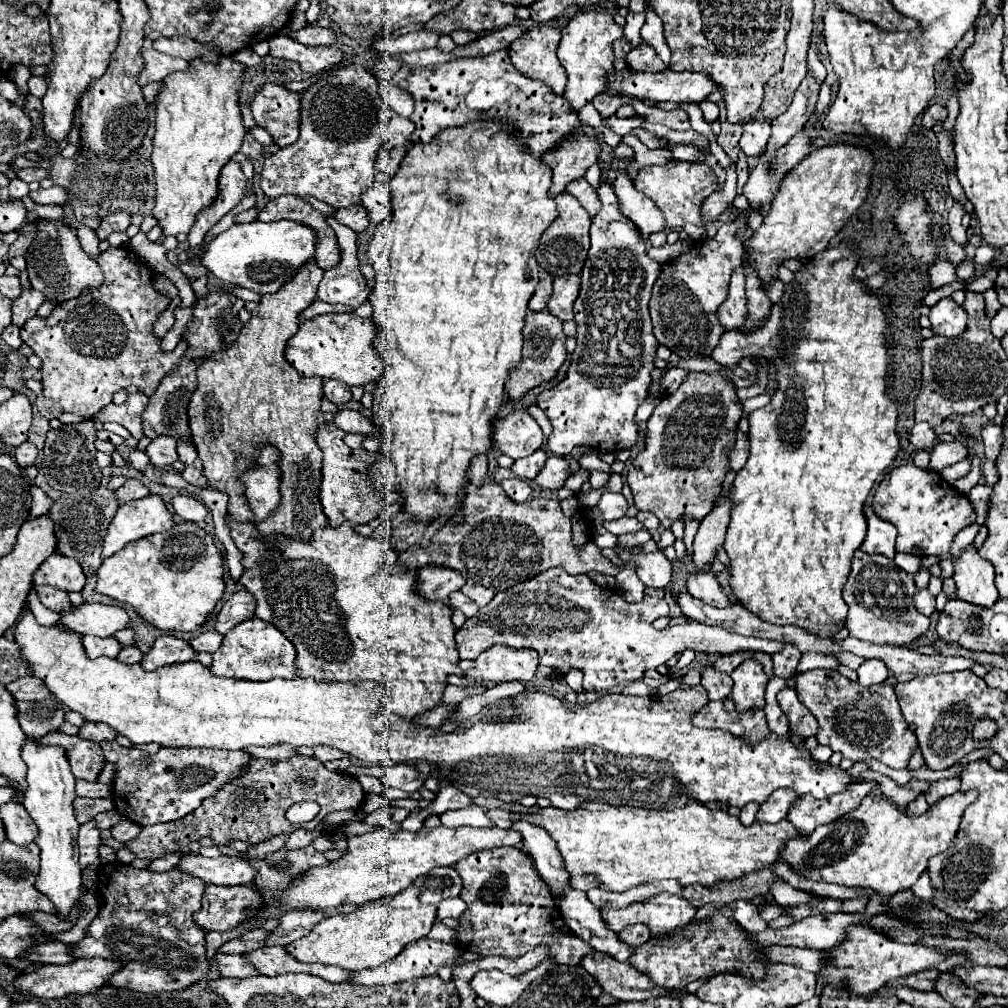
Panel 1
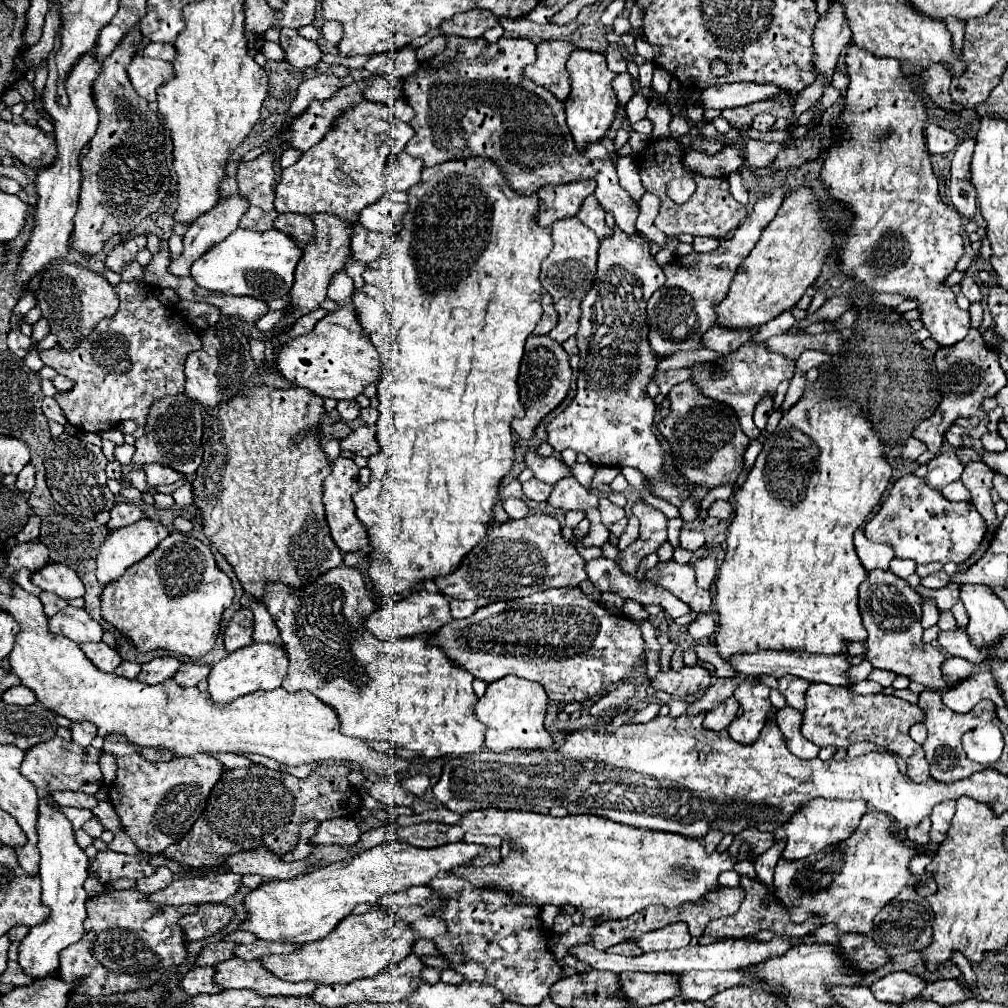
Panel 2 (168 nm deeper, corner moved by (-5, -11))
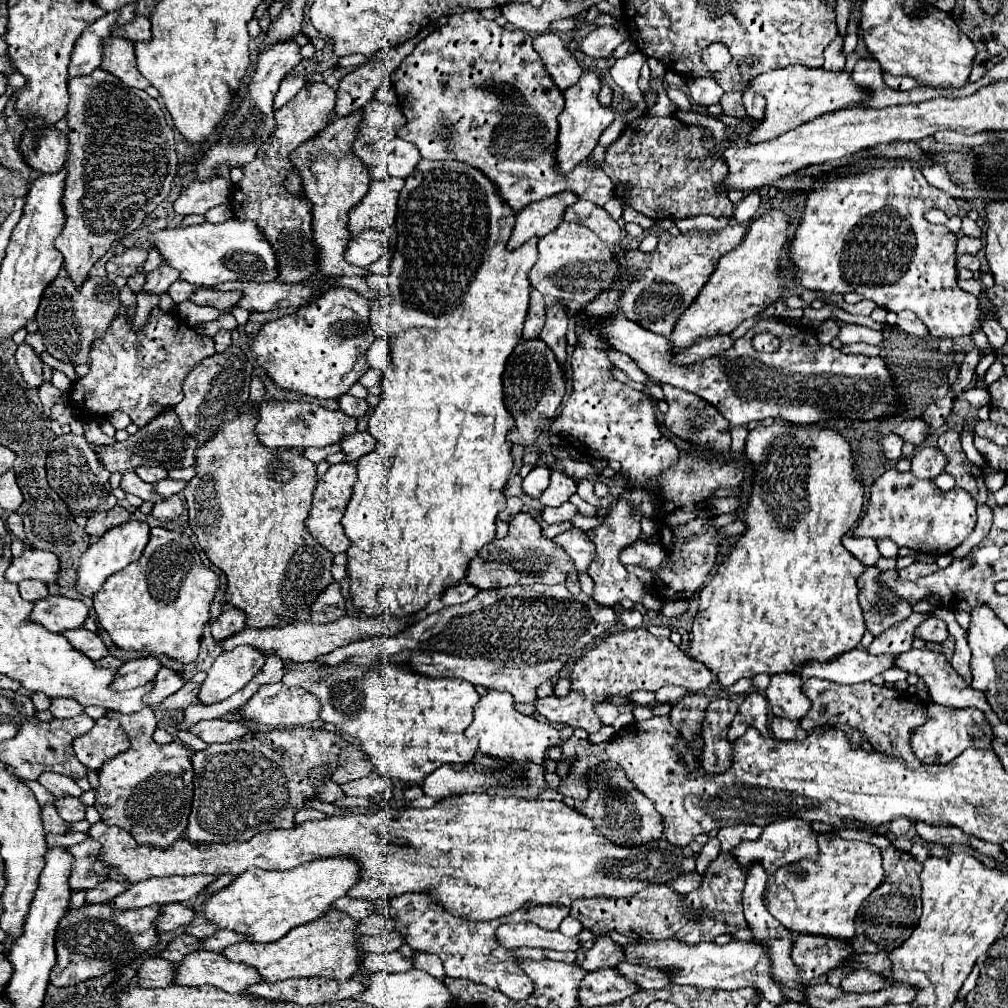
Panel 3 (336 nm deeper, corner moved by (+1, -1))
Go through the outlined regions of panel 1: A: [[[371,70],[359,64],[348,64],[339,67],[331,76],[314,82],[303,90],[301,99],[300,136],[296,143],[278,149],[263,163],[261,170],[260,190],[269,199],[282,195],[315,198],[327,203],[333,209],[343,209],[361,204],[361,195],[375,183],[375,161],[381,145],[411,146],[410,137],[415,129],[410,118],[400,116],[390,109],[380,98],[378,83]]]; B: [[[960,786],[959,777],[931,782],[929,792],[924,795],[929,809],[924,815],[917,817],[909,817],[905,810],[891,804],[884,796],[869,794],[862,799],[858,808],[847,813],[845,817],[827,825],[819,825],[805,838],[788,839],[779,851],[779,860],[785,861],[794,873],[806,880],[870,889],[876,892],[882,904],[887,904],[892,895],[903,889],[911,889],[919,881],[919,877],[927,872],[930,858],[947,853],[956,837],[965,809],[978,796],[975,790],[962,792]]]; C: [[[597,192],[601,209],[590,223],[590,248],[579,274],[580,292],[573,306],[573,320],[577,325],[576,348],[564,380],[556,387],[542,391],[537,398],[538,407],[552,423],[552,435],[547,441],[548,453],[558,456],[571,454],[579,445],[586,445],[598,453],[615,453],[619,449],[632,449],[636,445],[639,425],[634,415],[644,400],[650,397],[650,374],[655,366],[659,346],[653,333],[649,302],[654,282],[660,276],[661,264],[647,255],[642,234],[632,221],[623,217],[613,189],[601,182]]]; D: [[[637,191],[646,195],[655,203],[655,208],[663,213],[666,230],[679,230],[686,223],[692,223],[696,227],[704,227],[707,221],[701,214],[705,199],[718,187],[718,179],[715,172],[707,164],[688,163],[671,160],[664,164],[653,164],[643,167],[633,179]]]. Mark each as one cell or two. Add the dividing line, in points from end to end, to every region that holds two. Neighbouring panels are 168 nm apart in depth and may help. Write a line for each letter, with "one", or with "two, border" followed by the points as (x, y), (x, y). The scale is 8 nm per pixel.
A: one
B: two, border (961, 790), (944, 796), (935, 804), (929, 806)
C: one
D: one

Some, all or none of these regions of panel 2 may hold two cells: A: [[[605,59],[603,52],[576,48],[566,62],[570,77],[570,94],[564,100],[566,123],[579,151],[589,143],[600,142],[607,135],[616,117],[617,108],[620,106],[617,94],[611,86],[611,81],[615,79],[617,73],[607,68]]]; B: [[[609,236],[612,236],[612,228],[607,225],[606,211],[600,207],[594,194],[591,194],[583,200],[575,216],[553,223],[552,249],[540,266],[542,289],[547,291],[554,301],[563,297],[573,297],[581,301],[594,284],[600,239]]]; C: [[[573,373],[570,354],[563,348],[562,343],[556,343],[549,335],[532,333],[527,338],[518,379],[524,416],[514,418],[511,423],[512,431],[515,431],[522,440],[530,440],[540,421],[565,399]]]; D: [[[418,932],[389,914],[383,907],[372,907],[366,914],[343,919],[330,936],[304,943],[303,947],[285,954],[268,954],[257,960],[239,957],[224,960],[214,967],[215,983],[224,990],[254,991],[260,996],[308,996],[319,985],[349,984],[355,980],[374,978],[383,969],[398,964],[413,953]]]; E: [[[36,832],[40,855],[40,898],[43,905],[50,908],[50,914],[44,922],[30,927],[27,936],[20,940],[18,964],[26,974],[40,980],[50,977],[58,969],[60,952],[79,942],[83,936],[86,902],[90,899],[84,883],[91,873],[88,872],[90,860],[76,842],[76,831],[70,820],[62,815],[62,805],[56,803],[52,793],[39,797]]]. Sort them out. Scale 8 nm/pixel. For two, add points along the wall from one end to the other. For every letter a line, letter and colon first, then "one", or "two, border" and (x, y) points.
A: one
B: two, border (576, 215), (587, 226), (599, 239)
C: one
D: two, border (260, 959), (259, 961), (269, 971), (283, 980), (291, 982), (315, 980), (320, 984)
E: one

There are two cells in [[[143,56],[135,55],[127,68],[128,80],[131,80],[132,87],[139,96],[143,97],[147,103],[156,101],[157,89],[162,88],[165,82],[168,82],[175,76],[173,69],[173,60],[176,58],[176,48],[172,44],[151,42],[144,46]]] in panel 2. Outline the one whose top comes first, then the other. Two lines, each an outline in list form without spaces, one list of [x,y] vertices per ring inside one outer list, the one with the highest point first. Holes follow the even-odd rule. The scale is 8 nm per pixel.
[[[151,42],[144,46],[143,55],[148,58],[162,59],[166,62],[172,62],[176,58],[176,48],[172,44]]]
[[[135,55],[127,68],[128,80],[147,103],[156,101],[157,89],[175,76],[172,62]]]

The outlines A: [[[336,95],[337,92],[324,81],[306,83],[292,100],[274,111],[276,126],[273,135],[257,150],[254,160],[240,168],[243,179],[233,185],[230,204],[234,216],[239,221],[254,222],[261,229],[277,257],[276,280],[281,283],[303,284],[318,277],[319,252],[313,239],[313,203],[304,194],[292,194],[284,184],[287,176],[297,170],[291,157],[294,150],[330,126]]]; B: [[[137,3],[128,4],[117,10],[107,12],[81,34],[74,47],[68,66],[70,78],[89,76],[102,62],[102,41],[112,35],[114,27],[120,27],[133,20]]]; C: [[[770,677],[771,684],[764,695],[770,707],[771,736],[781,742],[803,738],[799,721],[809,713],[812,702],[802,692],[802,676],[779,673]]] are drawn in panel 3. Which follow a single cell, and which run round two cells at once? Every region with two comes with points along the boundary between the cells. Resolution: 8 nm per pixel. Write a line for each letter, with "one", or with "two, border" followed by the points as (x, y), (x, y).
A: one
B: one
C: two, border (771, 716), (796, 719), (798, 721)

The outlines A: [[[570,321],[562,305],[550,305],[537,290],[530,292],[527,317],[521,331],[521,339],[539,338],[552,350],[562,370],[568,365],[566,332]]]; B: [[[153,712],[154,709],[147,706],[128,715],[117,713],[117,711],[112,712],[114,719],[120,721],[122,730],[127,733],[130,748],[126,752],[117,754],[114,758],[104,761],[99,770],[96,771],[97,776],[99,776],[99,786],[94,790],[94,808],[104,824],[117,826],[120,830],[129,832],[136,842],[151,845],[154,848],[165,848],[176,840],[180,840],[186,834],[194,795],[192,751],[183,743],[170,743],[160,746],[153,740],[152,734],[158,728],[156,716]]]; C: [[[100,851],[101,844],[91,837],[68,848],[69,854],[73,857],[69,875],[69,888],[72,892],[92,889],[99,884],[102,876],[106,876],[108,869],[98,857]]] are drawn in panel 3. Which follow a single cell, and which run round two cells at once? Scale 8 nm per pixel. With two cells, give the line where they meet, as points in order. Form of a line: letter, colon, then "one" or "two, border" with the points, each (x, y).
A: two, border (547, 303), (544, 320), (539, 337)
B: one
C: one

